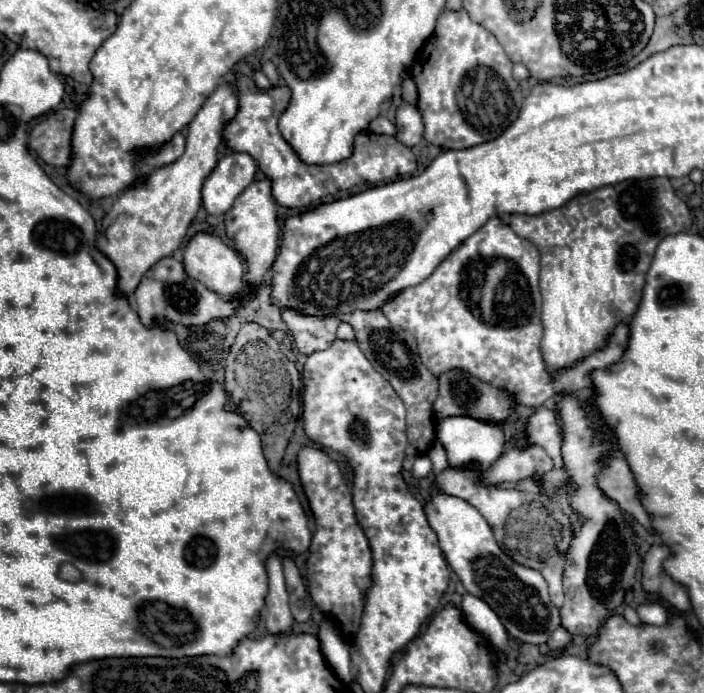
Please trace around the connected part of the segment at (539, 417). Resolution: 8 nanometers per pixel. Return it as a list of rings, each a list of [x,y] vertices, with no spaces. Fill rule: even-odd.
[[[540,408],[532,418],[528,420],[528,442],[538,444],[546,450],[546,454],[554,460],[554,468],[562,468],[562,434],[558,426],[558,414],[554,410]]]

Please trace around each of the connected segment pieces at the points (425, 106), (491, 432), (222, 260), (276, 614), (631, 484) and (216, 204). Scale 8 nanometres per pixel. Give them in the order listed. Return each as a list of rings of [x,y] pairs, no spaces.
[[[466,10],[458,12],[442,12],[434,36],[426,42],[418,56],[418,66],[412,68],[412,78],[418,86],[418,110],[424,122],[424,138],[440,148],[470,148],[488,140],[498,138],[508,128],[508,112],[510,124],[516,120],[522,104],[520,84],[512,78],[512,62],[506,66],[506,52],[498,44],[498,40],[474,24]]]
[[[466,416],[440,418],[436,438],[442,442],[446,450],[448,468],[454,468],[454,470],[466,470],[470,468],[470,464],[476,464],[478,470],[488,470],[494,464],[494,460],[502,454],[502,448],[504,448],[502,424],[486,424]]]
[[[198,232],[188,242],[188,246],[184,248],[184,268],[190,278],[196,278],[204,286],[208,286],[208,290],[212,290],[220,296],[226,296],[226,298],[240,294],[246,286],[246,282],[244,282],[246,266],[242,262],[242,258],[232,248],[228,248],[220,238],[216,238],[212,234]]]
[[[270,556],[266,562],[266,570],[270,576],[270,592],[266,596],[266,612],[264,622],[270,634],[290,634],[292,632],[292,614],[288,608],[288,594],[284,584],[284,572],[278,556]]]
[[[608,458],[608,466],[600,472],[600,488],[616,500],[628,514],[632,514],[648,532],[654,532],[650,526],[650,514],[644,510],[638,500],[638,484],[624,458]]]
[[[230,152],[222,160],[218,160],[218,166],[212,170],[202,186],[202,202],[206,212],[228,212],[236,196],[254,180],[256,170],[256,160],[250,154]]]

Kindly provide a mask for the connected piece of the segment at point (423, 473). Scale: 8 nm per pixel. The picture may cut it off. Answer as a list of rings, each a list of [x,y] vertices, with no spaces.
[[[426,454],[418,456],[416,462],[414,462],[414,466],[412,466],[412,476],[414,476],[414,478],[426,478],[430,472],[432,472],[432,462],[430,462],[430,458],[428,458]]]

